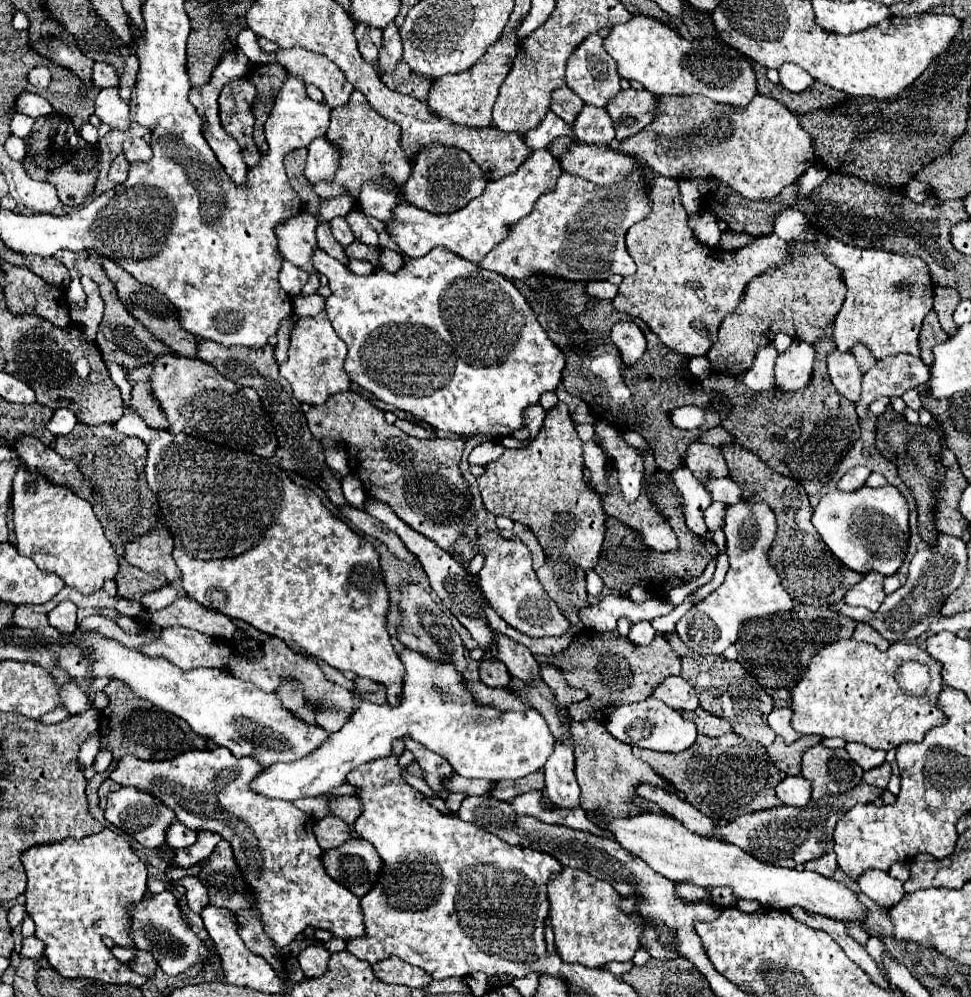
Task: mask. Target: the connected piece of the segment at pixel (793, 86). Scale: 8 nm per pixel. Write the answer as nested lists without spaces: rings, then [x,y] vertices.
[[[787,63],[779,69],[779,79],[781,79],[783,87],[789,91],[805,91],[815,81],[809,73],[805,73],[801,67],[791,65],[791,63]]]

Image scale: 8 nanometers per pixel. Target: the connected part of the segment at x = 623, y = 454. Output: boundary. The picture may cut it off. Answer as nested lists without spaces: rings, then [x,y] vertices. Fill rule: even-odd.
[[[597,421],[595,423],[595,435],[599,437],[599,445],[609,453],[609,457],[613,459],[613,463],[615,463],[615,467],[619,471],[619,485],[621,485],[625,501],[629,501],[629,503],[635,501],[639,497],[639,493],[641,493],[641,479],[643,479],[643,459],[641,459],[641,455],[637,453],[635,447],[627,445],[619,437],[619,431],[613,425],[609,425],[607,421]]]

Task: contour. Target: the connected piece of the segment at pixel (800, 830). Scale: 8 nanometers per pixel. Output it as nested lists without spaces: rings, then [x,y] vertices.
[[[861,783],[855,789],[841,793],[841,795],[825,795],[817,803],[811,801],[805,807],[789,807],[781,805],[775,809],[765,809],[757,813],[747,813],[725,827],[717,827],[717,837],[727,843],[739,845],[743,851],[753,855],[763,863],[773,863],[777,867],[797,867],[811,859],[817,859],[825,853],[833,851],[833,831],[841,815],[855,807],[857,803],[873,803],[883,795],[883,789]]]

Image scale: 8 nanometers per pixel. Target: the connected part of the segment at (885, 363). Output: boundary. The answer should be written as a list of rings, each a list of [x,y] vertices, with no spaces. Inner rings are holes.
[[[893,355],[893,357],[885,357],[881,361],[875,363],[873,369],[869,369],[865,375],[863,375],[863,389],[861,389],[861,399],[855,403],[857,407],[857,415],[865,421],[867,419],[867,409],[869,405],[879,399],[879,397],[891,397],[891,405],[895,411],[903,411],[905,409],[905,403],[901,399],[901,395],[909,389],[915,389],[919,385],[925,385],[929,381],[929,367],[919,359],[919,357],[913,357],[913,355]]]

